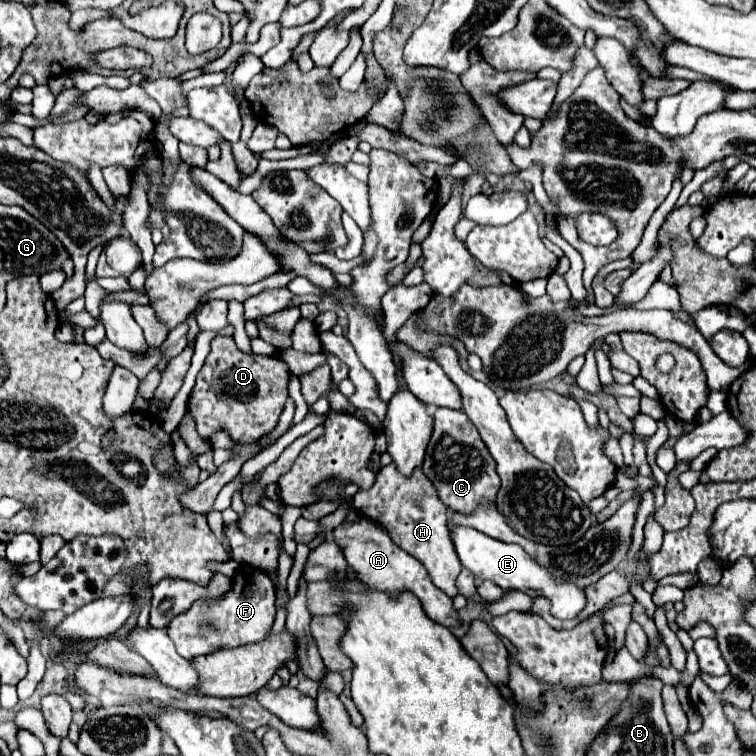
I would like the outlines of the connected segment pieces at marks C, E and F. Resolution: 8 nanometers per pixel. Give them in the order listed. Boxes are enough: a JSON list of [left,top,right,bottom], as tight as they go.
[[423,408,501,514],[451,526,587,620],[167,568,275,660]]

